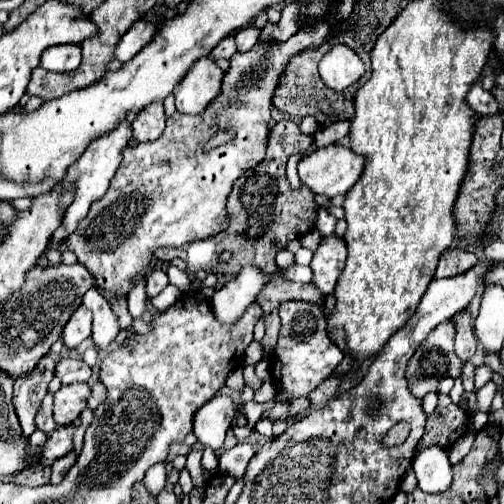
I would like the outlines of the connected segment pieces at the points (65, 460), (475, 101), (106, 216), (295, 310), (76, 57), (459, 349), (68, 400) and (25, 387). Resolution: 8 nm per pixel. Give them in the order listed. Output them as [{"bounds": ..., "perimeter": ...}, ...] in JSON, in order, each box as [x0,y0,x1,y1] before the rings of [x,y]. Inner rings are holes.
[{"bounds":[51,451,75,484],"perimeter":[[[71,451],[69,454],[65,454],[63,458],[59,458],[59,460],[55,460],[53,462],[53,466],[51,466],[51,470],[53,470],[53,474],[51,474],[51,484],[59,484],[61,480],[63,480],[63,476],[69,472],[69,468],[75,464],[75,452]]]},{"bounds":[467,82,497,116],"perimeter":[[[477,82],[477,84],[469,90],[469,94],[467,94],[467,104],[473,108],[473,112],[475,112],[477,116],[489,116],[489,114],[495,114],[495,112],[497,112],[497,102],[495,102],[495,98],[493,98],[487,90],[483,90],[481,82]]]},{"bounds":[63,24,327,296],"perimeter":[[[319,24],[319,32],[307,32],[307,28],[301,28],[283,44],[257,44],[245,54],[237,52],[231,58],[231,70],[223,78],[221,94],[217,96],[217,100],[211,102],[211,106],[203,114],[191,116],[175,112],[167,118],[167,128],[157,140],[143,142],[137,148],[125,148],[123,164],[111,178],[107,194],[91,204],[89,214],[83,218],[77,230],[63,240],[65,248],[71,250],[77,256],[77,260],[93,274],[101,290],[113,290],[117,296],[125,296],[131,290],[131,280],[137,274],[147,272],[153,258],[153,250],[157,246],[179,248],[193,240],[211,238],[227,228],[229,218],[225,204],[233,182],[245,170],[257,166],[265,158],[269,136],[267,124],[271,120],[271,98],[281,72],[287,66],[287,60],[295,56],[295,52],[303,52],[311,46],[315,48],[315,44],[323,44],[323,36],[327,36],[327,26]],[[219,130],[233,130],[235,140],[205,154],[203,146]]]},{"bounds":[235,300,343,440],"perimeter":[[[289,300],[283,302],[279,308],[281,316],[281,332],[279,332],[279,344],[273,350],[273,362],[271,362],[271,376],[277,386],[277,396],[263,404],[254,403],[253,400],[244,403],[243,412],[248,424],[235,426],[237,440],[245,440],[261,418],[261,411],[271,410],[279,402],[291,402],[293,398],[307,396],[313,392],[343,360],[343,352],[327,338],[327,318],[321,314],[321,306],[313,302],[301,302],[301,300]]]},{"bounds":[41,44,81,72],"perimeter":[[[75,44],[51,46],[41,56],[41,66],[51,72],[71,72],[81,64],[81,48]]]},{"bounds":[453,310,477,362],"perimeter":[[[467,310],[463,312],[457,312],[453,316],[455,324],[457,324],[457,336],[455,336],[455,354],[467,362],[473,354],[475,354],[475,348],[477,348],[477,338],[475,338],[475,332],[473,332],[473,326],[471,326],[471,316]]]},{"bounds":[53,382,91,426],"perimeter":[[[85,382],[61,386],[55,392],[55,408],[53,408],[53,418],[57,426],[67,426],[73,420],[77,420],[79,414],[87,408],[89,394],[91,394],[91,388]]]},{"bounds":[13,354,55,436],"perimeter":[[[47,354],[35,366],[35,372],[31,372],[31,376],[15,380],[13,406],[17,410],[17,416],[19,416],[19,422],[23,428],[23,436],[29,436],[37,428],[35,414],[37,414],[37,408],[41,406],[41,402],[47,394],[53,372],[55,372],[55,360]]]}]

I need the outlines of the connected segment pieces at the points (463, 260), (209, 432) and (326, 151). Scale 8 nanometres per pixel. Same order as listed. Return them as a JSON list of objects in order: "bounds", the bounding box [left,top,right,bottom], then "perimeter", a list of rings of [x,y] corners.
[{"bounds":[435,248,477,278],"perimeter":[[[447,248],[443,256],[439,258],[439,266],[435,272],[435,278],[451,278],[457,274],[467,272],[477,264],[475,252],[469,252],[465,248]]]},{"bounds":[193,396,235,450],"perimeter":[[[215,396],[207,404],[203,404],[193,416],[193,434],[197,442],[219,450],[225,440],[225,432],[235,420],[235,404],[229,396]]]},{"bounds":[297,144,363,198],"perimeter":[[[331,144],[305,156],[297,168],[303,184],[307,184],[315,194],[333,198],[349,192],[349,188],[359,180],[363,166],[363,156],[339,144]]]}]

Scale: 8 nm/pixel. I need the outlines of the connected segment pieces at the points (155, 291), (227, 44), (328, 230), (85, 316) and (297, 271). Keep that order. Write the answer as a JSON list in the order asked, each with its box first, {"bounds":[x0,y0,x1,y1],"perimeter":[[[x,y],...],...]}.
[{"bounds":[146,268,169,296],"perimeter":[[[153,268],[147,272],[146,293],[149,296],[157,296],[167,284],[169,284],[167,274],[161,268]]]},{"bounds":[211,36,237,60],"perimeter":[[[227,36],[227,38],[223,38],[223,40],[213,48],[211,60],[219,60],[219,58],[229,60],[235,52],[237,52],[237,48],[235,48],[235,38],[233,38],[233,36]]]},{"bounds":[315,208,335,236],"perimeter":[[[325,208],[317,210],[317,220],[315,220],[315,230],[319,230],[321,236],[329,236],[335,230],[335,216],[331,216]]]},{"bounds":[63,306,93,348],"perimeter":[[[85,306],[75,310],[71,320],[67,322],[67,326],[63,330],[65,346],[67,348],[77,348],[83,340],[91,338],[91,322],[93,322],[93,316]]]},{"bounds":[275,264,313,284],"perimeter":[[[293,264],[293,266],[287,266],[287,268],[277,268],[275,274],[281,274],[281,276],[285,276],[291,282],[305,282],[305,284],[309,284],[311,278],[313,278],[311,268],[309,266],[301,266],[301,264]]]}]

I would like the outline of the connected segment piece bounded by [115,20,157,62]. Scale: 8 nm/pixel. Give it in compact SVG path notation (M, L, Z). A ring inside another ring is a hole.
M137 20L127 30L127 34L123 36L123 40L119 42L119 48L115 50L115 58L119 62L129 62L135 54L139 54L153 40L155 32L157 32L155 24L145 22L145 20Z

